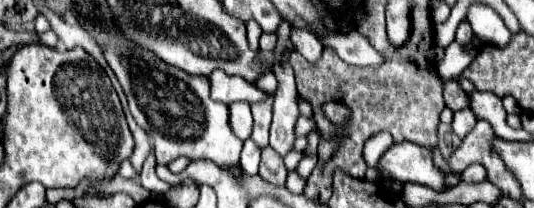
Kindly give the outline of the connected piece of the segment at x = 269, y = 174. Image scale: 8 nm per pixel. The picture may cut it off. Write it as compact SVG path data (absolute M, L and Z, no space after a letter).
M266 146L262 150L262 162L260 162L260 172L258 174L274 186L284 186L284 182L286 182L288 170L284 166L284 160L270 146Z

